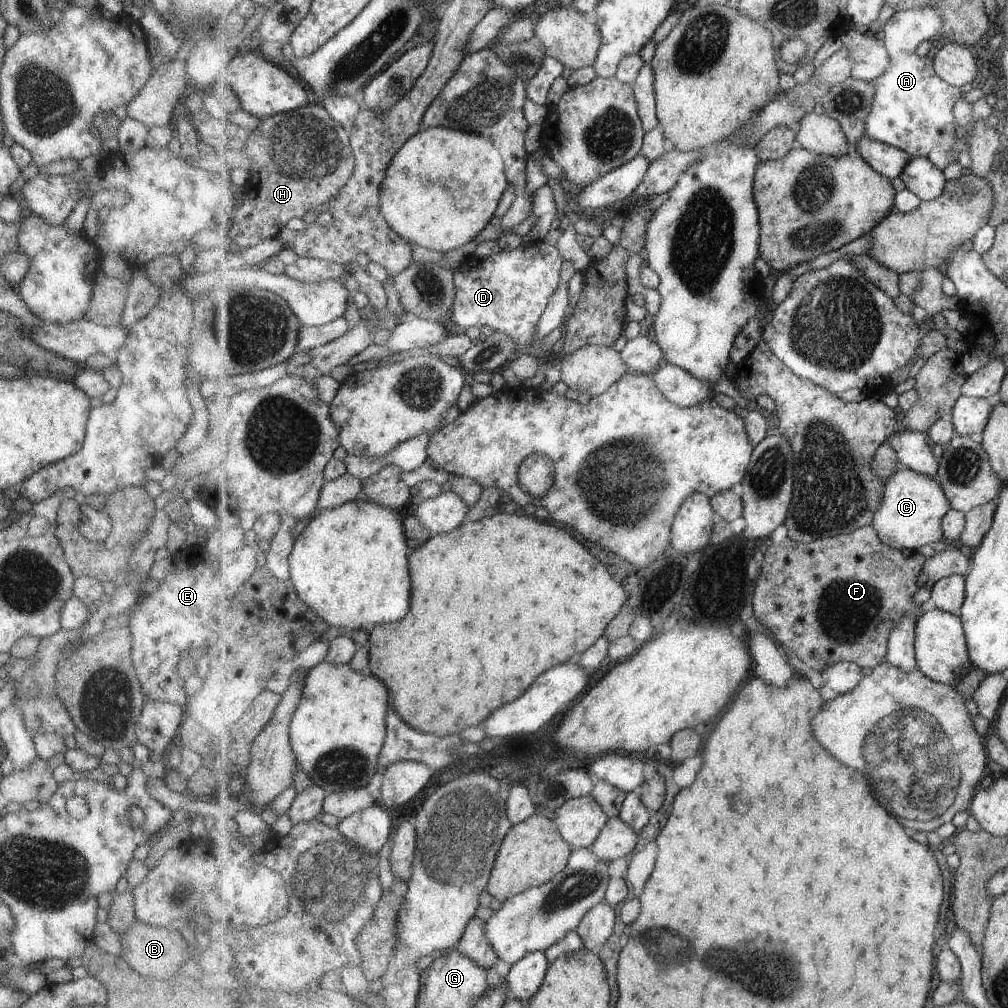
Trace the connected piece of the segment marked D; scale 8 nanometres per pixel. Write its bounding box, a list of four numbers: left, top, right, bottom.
[452,240,563,346]

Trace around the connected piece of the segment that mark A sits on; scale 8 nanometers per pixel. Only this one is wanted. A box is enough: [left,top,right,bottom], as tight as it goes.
[866,4,961,172]

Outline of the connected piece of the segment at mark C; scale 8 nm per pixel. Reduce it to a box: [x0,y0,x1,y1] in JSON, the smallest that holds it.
[872,467,951,551]

